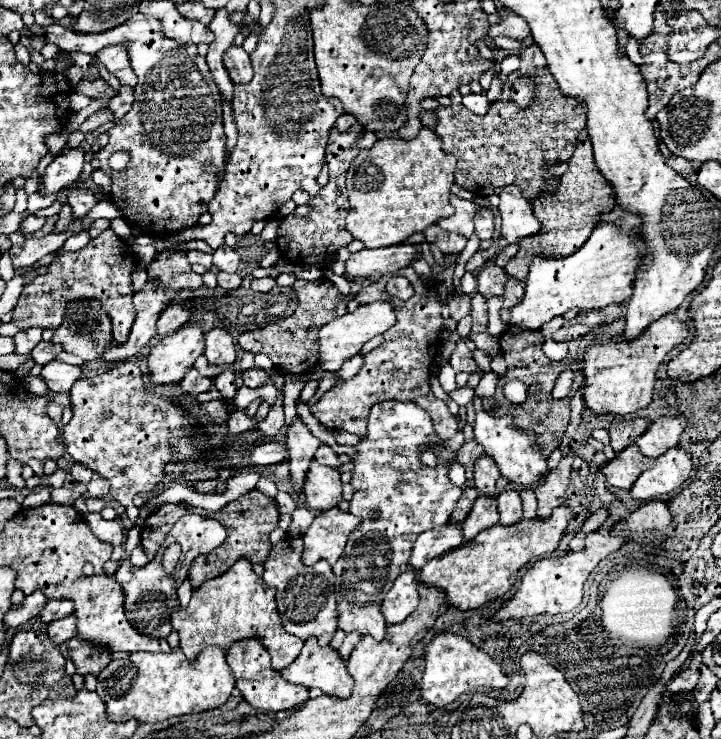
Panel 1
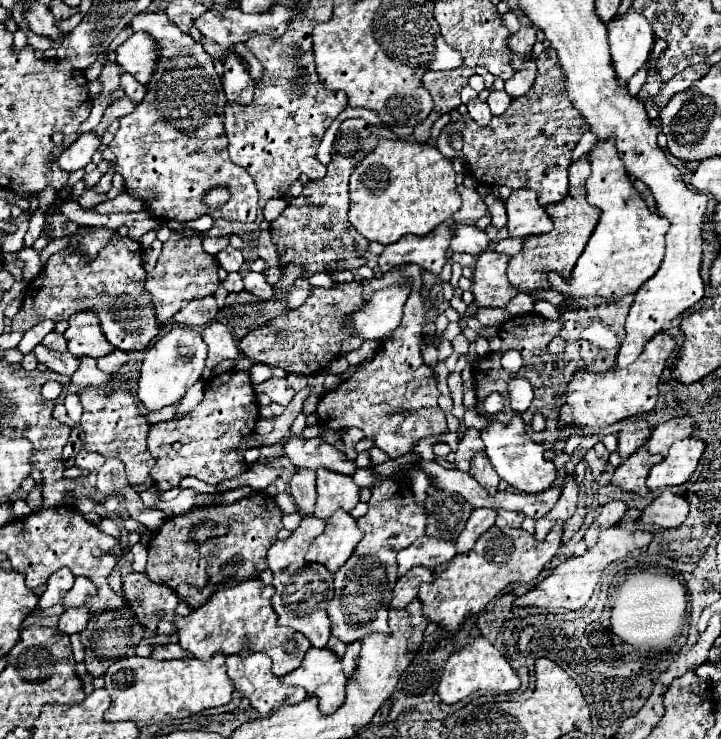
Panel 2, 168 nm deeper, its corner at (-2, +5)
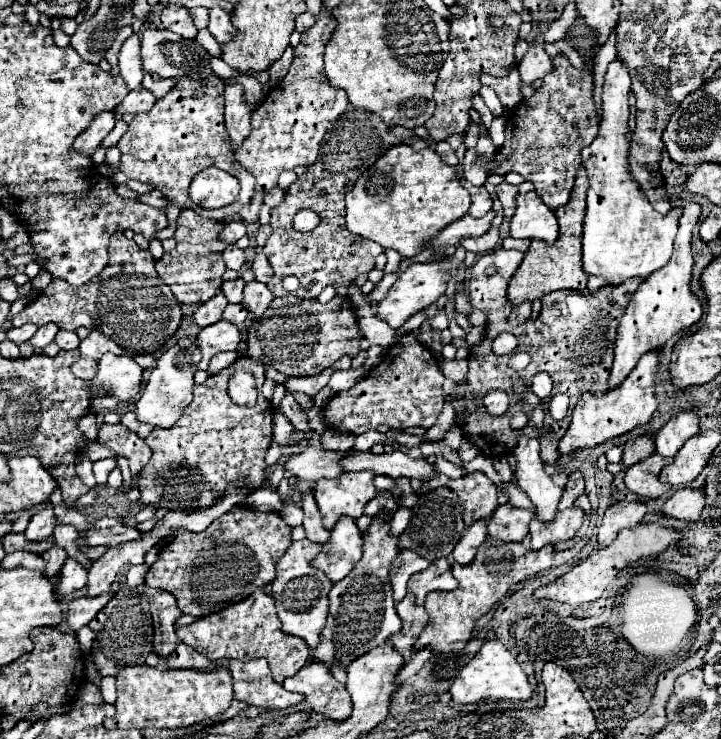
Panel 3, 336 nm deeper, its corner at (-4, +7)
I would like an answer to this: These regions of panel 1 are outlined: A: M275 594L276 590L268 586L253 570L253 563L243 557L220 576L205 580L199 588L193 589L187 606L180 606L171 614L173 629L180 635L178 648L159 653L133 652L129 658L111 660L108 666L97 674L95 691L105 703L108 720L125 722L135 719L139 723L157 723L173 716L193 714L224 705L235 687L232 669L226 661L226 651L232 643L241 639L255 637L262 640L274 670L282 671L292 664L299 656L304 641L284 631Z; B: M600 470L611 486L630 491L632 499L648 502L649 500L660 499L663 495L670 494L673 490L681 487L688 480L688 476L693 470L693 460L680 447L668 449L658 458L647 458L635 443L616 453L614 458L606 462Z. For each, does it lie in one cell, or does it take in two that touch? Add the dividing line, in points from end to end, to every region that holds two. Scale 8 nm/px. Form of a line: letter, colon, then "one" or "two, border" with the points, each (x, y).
A: two, border (179, 647), (189, 659), (196, 657), (208, 646), (219, 645), (225, 651)
B: two, border (655, 459), (631, 485), (630, 490)

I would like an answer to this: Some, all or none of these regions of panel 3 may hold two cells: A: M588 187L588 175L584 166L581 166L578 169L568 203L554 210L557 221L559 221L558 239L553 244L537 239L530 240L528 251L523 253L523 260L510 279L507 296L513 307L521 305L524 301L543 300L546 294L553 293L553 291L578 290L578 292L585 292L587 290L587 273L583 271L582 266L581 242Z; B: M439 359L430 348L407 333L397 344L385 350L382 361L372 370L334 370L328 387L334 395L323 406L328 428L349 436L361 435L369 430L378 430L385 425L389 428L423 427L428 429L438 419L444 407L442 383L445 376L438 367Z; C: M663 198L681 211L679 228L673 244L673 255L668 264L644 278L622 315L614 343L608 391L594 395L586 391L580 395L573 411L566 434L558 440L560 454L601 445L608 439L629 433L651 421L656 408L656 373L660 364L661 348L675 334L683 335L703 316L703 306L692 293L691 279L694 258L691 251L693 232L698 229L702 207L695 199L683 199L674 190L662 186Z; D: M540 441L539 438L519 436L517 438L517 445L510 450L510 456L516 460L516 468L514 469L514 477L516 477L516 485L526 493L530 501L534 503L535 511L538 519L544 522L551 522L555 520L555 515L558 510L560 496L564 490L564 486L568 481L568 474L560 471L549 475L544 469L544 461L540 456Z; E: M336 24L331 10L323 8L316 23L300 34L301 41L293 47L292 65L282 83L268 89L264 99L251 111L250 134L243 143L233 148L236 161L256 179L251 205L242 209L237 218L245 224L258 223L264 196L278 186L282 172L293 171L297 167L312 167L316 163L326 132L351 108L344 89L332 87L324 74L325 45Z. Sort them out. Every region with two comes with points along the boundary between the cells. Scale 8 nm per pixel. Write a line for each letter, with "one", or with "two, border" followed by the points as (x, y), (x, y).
A: one
B: two, border (369, 370), (367, 374), (345, 391), (334, 394)
C: two, border (660, 348), (656, 347), (652, 351), (646, 351), (638, 359), (628, 375), (610, 388)
D: one
E: one

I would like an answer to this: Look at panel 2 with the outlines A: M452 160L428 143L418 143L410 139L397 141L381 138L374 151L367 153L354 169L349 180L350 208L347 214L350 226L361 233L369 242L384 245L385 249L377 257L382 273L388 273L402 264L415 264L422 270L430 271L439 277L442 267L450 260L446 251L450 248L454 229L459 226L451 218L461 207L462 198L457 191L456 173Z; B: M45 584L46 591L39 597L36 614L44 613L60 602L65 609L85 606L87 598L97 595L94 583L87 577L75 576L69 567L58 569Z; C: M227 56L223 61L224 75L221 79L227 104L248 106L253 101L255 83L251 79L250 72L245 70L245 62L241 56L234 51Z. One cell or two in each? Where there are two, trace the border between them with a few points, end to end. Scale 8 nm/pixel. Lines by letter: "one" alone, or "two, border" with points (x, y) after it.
A: two, border (451, 220), (438, 224), (423, 235), (404, 234), (397, 241), (385, 246)
B: two, border (77, 576), (62, 597), (61, 602)
C: one

